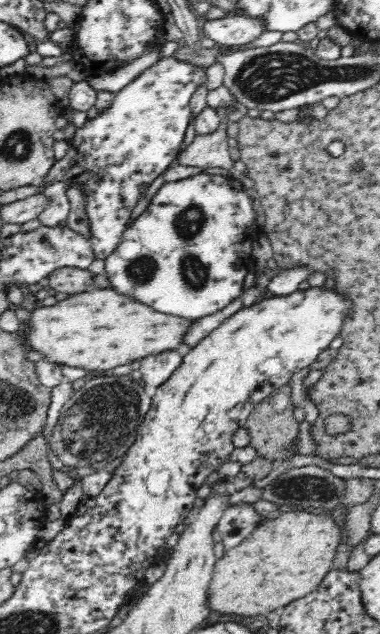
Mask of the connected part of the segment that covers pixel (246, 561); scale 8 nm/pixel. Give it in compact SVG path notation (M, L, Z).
M290 511L281 513L278 518L261 522L256 530L238 546L228 549L222 558L215 562L214 578L210 582L208 606L220 614L240 614L244 618L256 614L268 615L281 609L293 600L310 594L322 582L326 573L332 568L332 560L340 546L342 530L332 519L330 513L323 511Z

